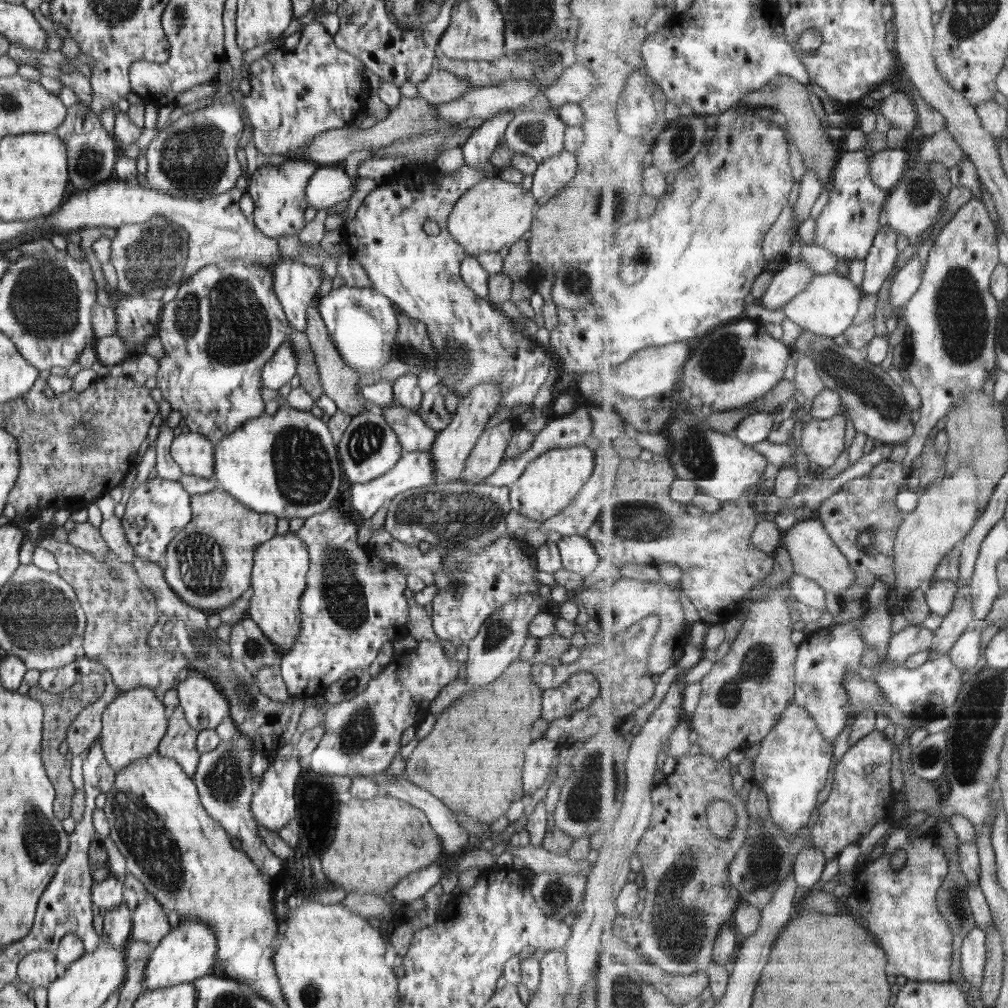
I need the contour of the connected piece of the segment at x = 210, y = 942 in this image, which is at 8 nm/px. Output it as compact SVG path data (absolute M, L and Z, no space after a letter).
M182 917L178 927L168 934L150 952L146 969L144 969L144 983L147 990L158 990L178 983L189 982L212 973L212 966L216 961L218 938L210 924L202 920Z

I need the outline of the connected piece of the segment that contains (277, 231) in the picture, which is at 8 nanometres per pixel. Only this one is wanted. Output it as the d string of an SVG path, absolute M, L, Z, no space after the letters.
M288 158L280 166L264 162L249 177L247 194L254 201L254 212L251 219L264 235L278 240L282 235L299 234L302 231L306 224L304 212L308 207L305 191L309 179L318 167L318 164L313 161Z

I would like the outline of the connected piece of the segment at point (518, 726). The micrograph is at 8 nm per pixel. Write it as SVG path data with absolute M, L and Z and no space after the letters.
M515 659L498 679L446 708L436 719L428 737L420 741L411 753L404 772L408 780L434 794L455 812L460 810L476 822L492 827L502 825L510 804L525 794L522 787L524 751L526 746L533 743L530 731L534 722L541 717L543 690L532 680L531 669L529 661Z

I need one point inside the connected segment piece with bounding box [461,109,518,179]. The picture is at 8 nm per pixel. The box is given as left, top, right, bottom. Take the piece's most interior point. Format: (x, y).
(479, 147)

